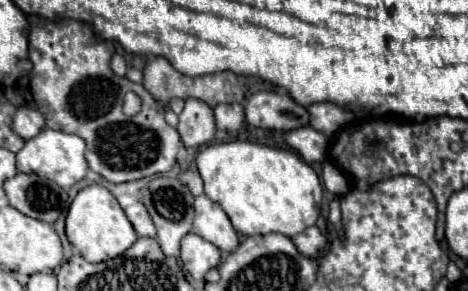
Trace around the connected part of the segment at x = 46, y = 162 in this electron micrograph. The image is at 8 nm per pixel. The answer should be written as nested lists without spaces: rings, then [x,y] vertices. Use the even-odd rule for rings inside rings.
[[[42,129],[36,137],[24,141],[24,147],[16,153],[16,167],[22,173],[36,173],[58,183],[62,189],[70,189],[74,183],[84,179],[88,171],[84,149],[86,149],[86,143],[78,135],[70,135],[54,129]]]

